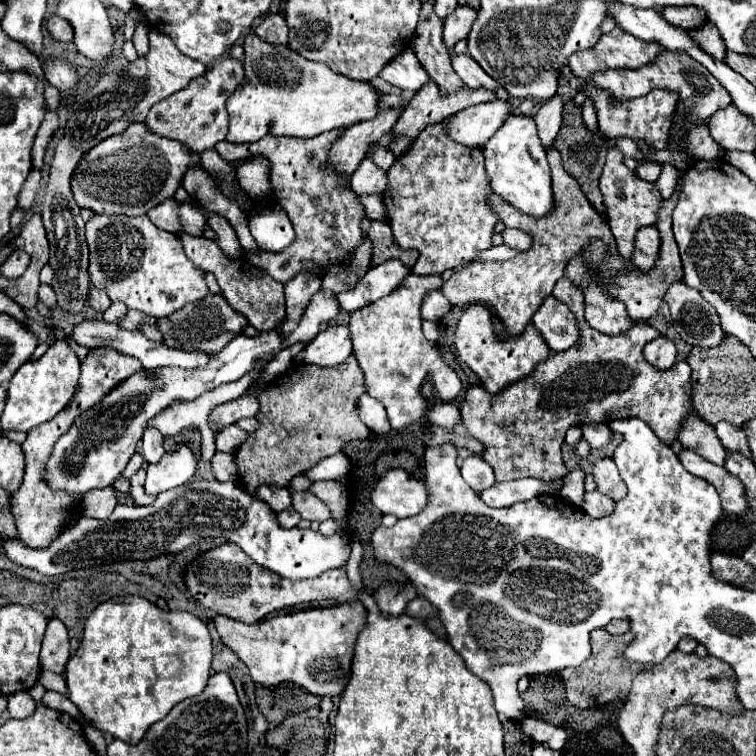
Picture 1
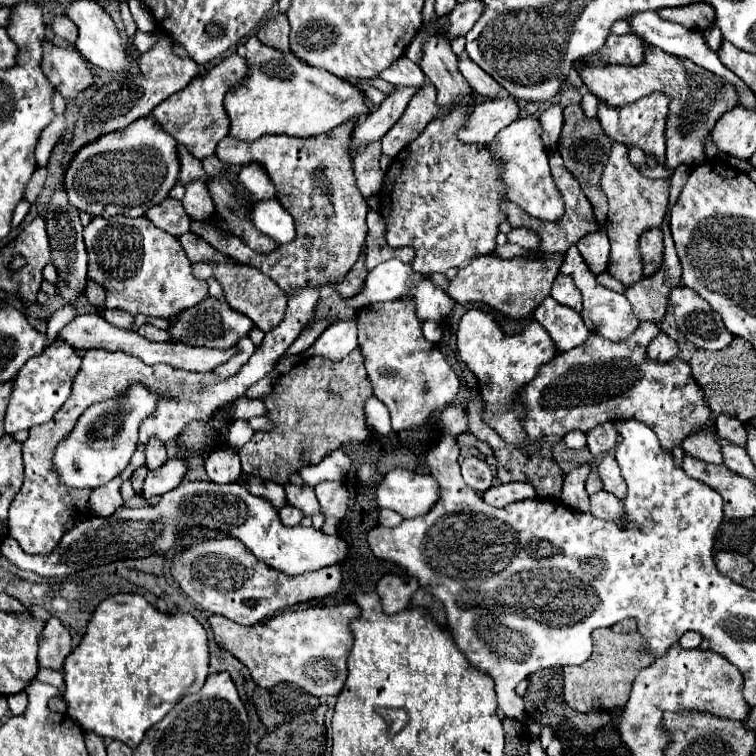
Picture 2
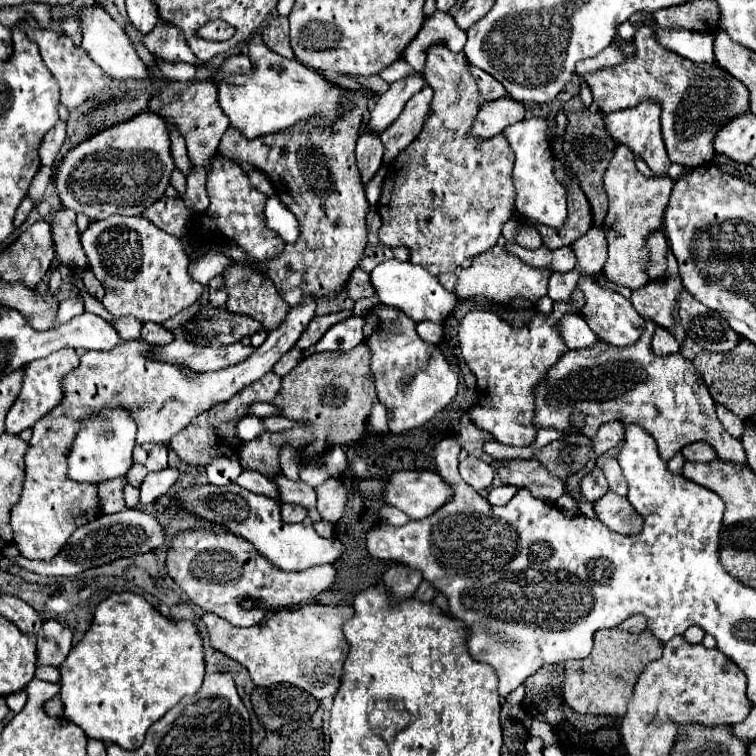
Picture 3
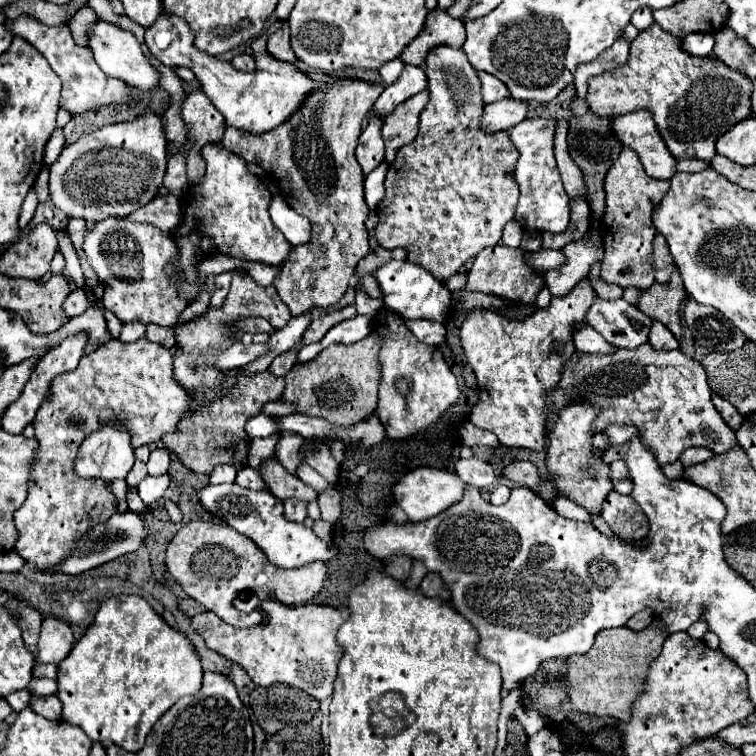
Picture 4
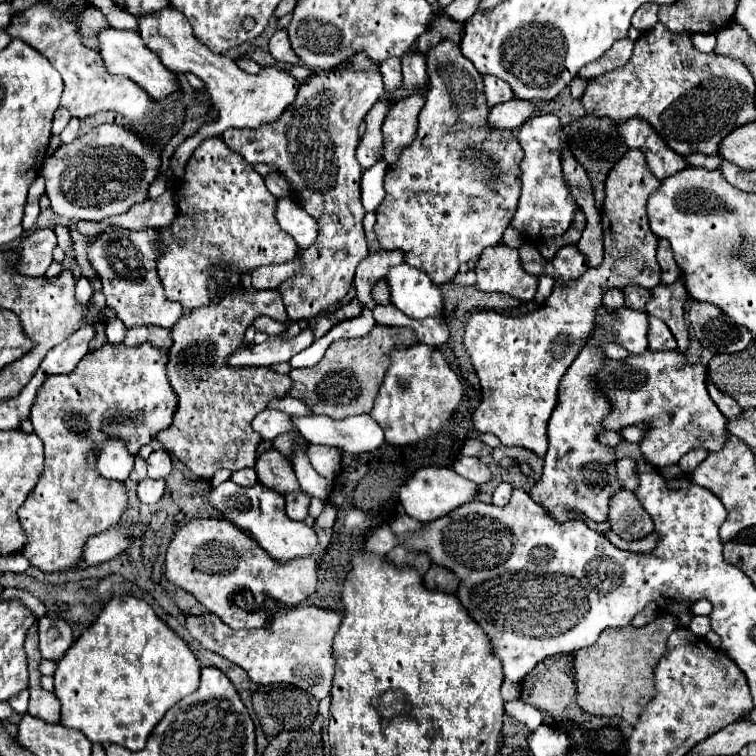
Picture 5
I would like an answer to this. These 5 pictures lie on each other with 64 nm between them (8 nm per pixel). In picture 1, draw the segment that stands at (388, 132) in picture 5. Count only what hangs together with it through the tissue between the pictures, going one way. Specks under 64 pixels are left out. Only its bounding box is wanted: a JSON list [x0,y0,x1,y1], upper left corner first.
[390,80,496,144]

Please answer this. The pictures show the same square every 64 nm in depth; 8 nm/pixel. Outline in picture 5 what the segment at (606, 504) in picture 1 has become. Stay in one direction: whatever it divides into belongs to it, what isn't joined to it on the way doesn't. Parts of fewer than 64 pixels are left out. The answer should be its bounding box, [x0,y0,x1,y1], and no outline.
[608,490,654,542]

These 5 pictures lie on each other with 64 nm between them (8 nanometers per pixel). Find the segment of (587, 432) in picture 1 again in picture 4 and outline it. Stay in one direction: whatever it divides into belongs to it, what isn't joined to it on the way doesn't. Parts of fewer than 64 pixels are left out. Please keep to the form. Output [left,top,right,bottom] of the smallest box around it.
[606,426,638,444]

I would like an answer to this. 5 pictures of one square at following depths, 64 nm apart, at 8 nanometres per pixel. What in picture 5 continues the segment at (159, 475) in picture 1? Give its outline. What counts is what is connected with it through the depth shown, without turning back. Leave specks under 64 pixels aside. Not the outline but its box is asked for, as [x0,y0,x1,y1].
[136,478,166,504]

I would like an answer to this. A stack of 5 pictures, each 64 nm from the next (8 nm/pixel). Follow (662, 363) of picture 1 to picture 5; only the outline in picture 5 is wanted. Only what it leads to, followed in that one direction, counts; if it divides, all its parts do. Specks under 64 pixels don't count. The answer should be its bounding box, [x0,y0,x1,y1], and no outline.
[648,316,676,352]

